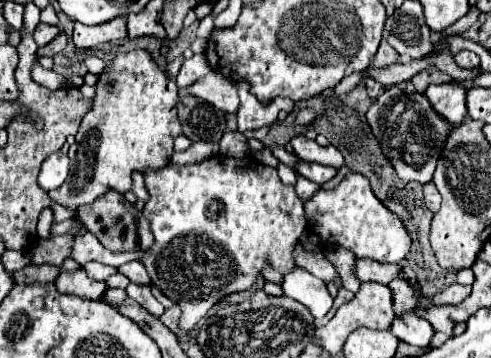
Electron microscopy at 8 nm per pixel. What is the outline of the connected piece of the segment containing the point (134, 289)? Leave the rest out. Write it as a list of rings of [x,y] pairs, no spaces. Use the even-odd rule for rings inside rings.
[[[130,283],[130,285],[126,287],[126,293],[128,293],[128,297],[132,297],[134,301],[138,301],[150,315],[154,315],[154,317],[160,319],[160,315],[164,313],[164,305],[154,299],[154,295],[150,293],[150,287],[142,287],[142,285]]]

